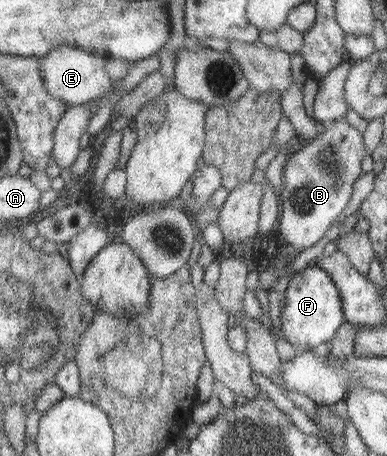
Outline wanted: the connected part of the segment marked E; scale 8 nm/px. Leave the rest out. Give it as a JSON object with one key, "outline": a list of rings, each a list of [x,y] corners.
{"outline":[[[80,46],[58,47],[40,60],[42,60],[42,76],[47,85],[48,94],[68,102],[70,106],[96,102],[116,85],[114,79],[110,79],[110,75],[106,73],[108,57],[92,54]]]}

